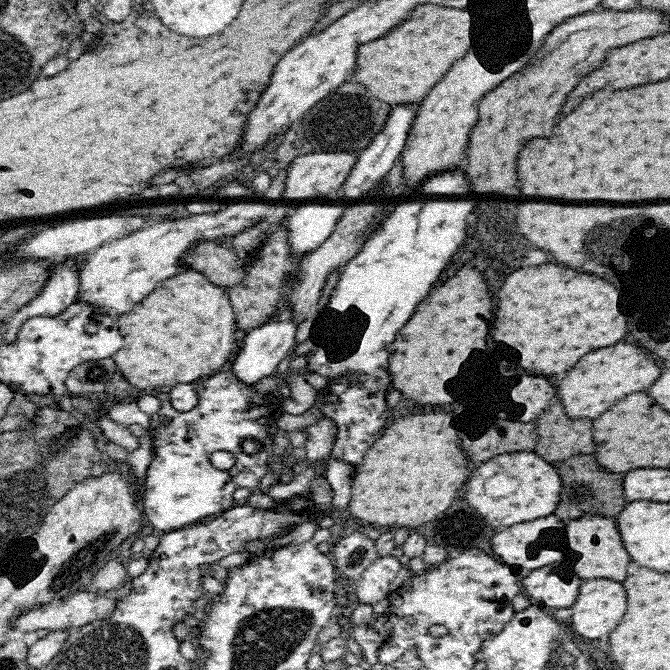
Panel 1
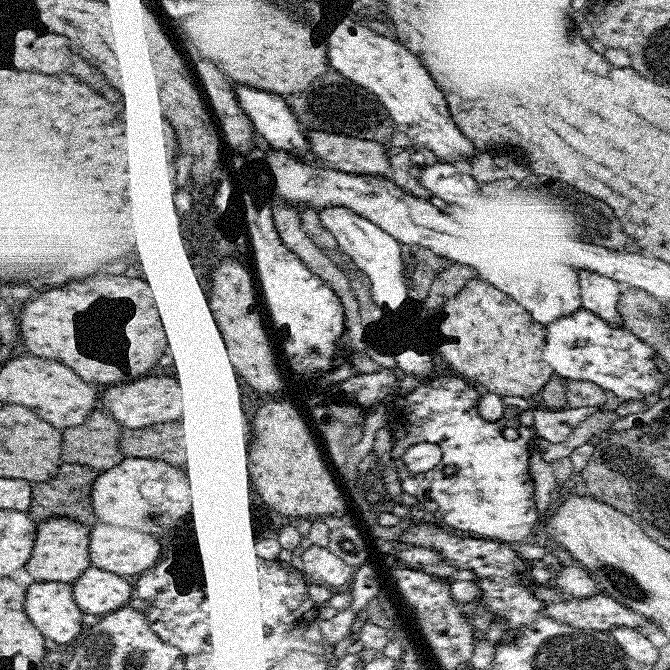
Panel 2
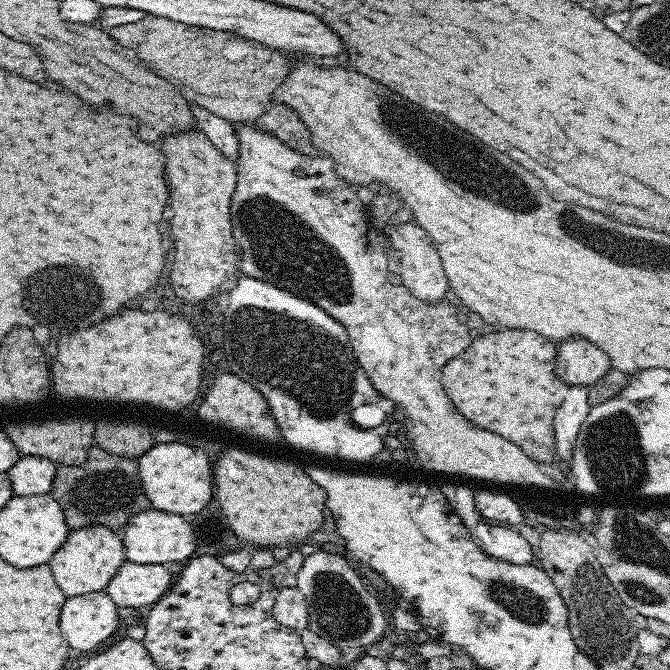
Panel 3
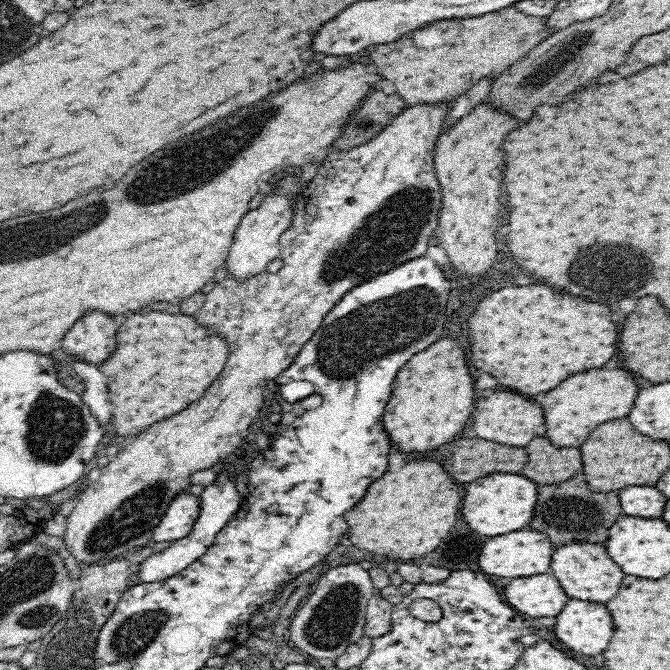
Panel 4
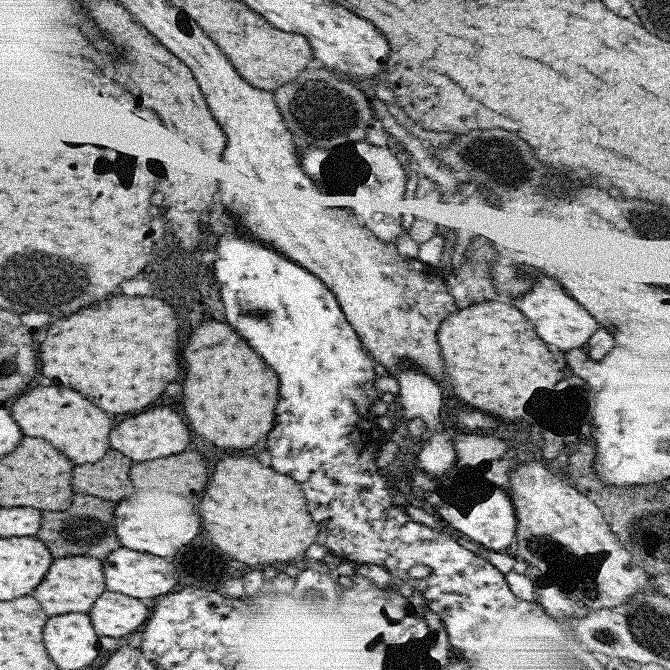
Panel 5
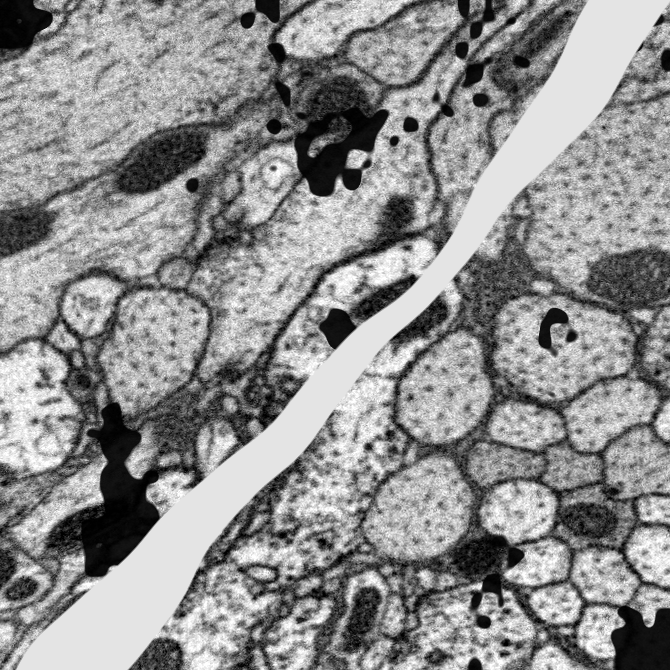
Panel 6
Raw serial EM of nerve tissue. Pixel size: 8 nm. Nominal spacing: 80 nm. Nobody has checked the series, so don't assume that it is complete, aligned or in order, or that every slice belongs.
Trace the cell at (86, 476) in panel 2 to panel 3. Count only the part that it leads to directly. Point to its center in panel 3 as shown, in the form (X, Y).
(104, 490)

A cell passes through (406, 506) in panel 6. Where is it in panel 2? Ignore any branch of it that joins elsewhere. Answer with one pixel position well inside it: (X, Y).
(294, 458)

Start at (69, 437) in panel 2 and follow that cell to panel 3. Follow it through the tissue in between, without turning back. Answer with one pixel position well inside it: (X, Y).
(127, 433)

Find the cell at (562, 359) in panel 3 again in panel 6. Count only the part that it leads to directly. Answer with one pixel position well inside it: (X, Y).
(87, 308)

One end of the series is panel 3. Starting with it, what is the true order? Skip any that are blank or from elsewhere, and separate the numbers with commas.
3, 4, 6, 5, 1, 2

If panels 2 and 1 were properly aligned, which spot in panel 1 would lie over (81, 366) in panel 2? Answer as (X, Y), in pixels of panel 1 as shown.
(575, 354)

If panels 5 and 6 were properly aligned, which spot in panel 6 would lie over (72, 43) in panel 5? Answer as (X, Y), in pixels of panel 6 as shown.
(628, 90)

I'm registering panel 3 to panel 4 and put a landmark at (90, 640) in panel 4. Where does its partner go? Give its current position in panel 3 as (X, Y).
(581, 616)

